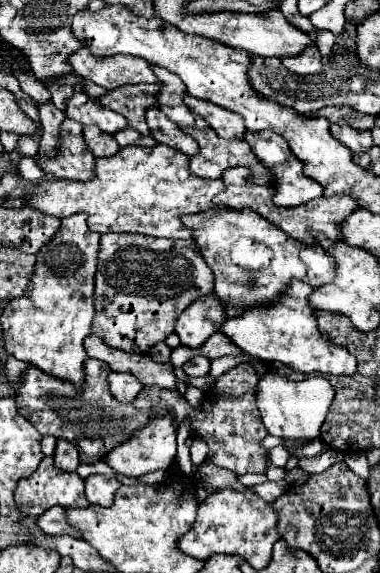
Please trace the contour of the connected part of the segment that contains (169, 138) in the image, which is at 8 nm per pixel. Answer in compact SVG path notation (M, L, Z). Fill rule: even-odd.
M149 108L149 112L147 112L147 124L149 124L151 136L159 144L175 148L175 150L179 150L179 152L183 152L187 156L197 154L199 144L189 134L185 134L175 122L171 122L159 108Z

